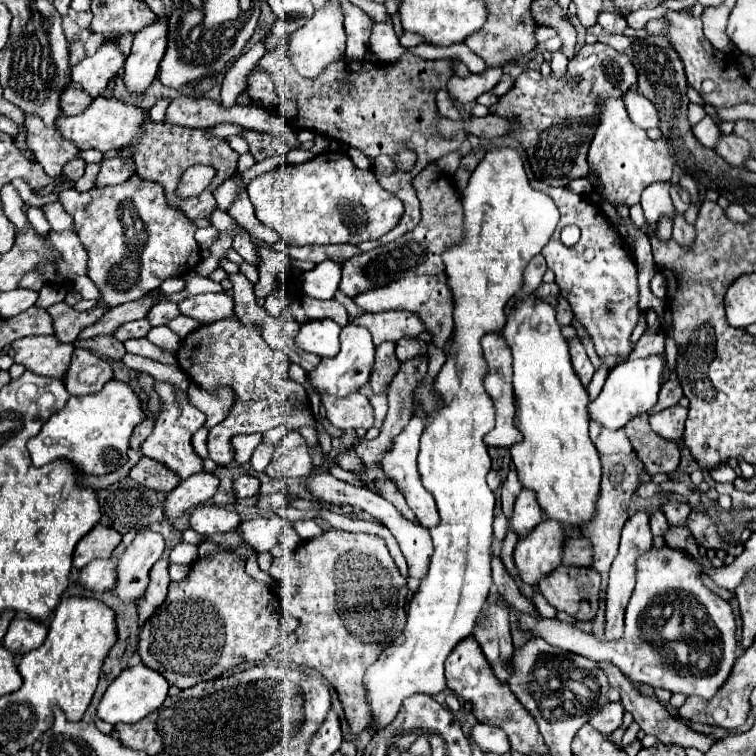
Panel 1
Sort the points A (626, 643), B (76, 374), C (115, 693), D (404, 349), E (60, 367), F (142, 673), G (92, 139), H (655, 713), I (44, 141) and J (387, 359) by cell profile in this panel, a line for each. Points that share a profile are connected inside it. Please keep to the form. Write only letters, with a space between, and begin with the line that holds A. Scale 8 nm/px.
A
B
C F
D
E
G
H
I
J

